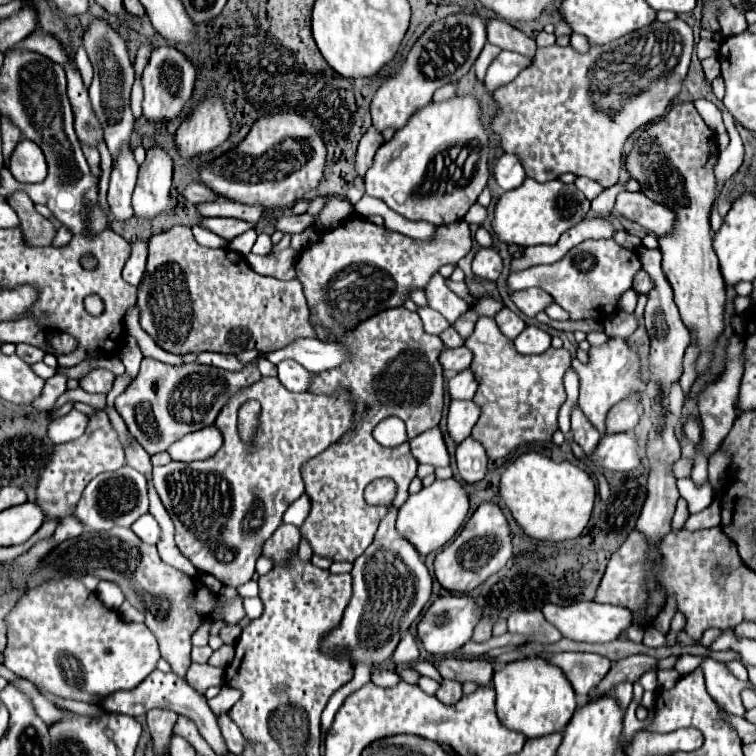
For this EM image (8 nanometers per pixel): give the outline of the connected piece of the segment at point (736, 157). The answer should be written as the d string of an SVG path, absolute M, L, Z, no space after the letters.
M727 110L723 111L722 115L730 142L725 150L719 152L718 162L714 169L719 191L722 190L725 182L738 171L744 158L744 145L735 127L733 116Z

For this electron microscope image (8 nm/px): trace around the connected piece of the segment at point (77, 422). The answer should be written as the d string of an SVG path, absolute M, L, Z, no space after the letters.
M70 410L66 416L60 416L56 420L52 420L50 424L50 440L54 440L56 444L62 442L70 442L80 438L86 432L90 418L78 410Z

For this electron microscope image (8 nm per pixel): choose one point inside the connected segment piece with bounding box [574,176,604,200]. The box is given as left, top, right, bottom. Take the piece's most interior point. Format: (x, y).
(590, 189)

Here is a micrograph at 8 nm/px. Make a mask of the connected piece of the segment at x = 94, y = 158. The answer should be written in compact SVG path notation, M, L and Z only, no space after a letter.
M82 146L82 150L84 150L84 156L86 156L86 160L88 160L90 172L92 172L96 178L100 178L100 154L96 152L96 148L86 148L86 146Z

